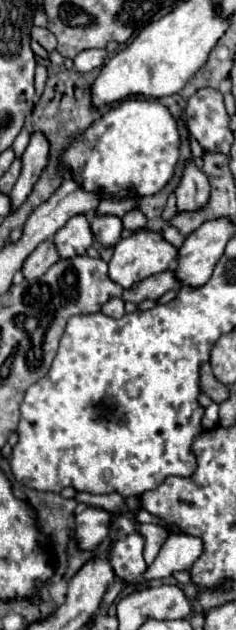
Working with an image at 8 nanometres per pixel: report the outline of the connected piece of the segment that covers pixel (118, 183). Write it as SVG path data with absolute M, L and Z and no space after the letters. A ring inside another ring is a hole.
M145 99L121 101L99 121L95 121L81 137L73 139L71 147L67 147L65 155L61 155L61 163L71 169L75 181L79 181L87 191L95 191L101 187L105 197L123 197L129 189L135 189L139 197L157 193L173 177L177 159L179 159L179 133L175 119L159 101L145 101Z

